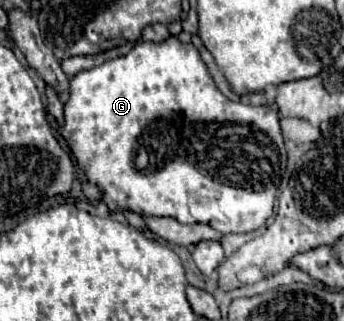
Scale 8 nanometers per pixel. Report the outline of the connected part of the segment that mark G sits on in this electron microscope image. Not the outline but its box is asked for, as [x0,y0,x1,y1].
[61,36,285,234]

